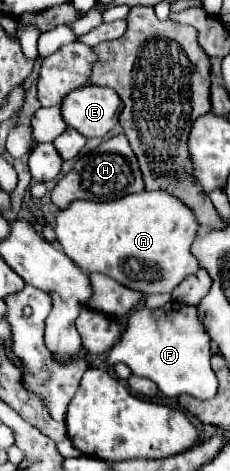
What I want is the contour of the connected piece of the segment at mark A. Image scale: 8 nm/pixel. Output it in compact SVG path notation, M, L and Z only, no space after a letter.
M142 191L104 203L72 201L56 213L54 221L56 241L82 271L104 273L146 295L170 293L184 277L198 271L198 261L194 261L190 253L196 229L194 213L190 213L182 201L176 201L174 195L162 191Z

